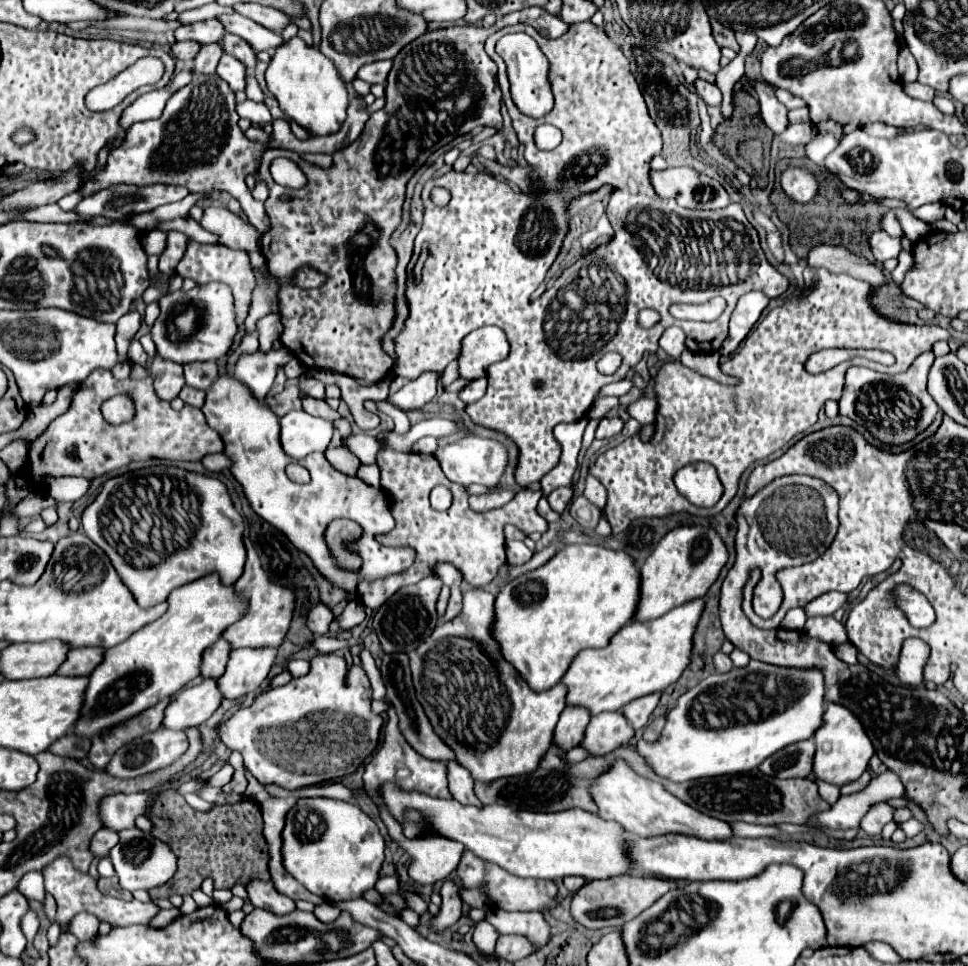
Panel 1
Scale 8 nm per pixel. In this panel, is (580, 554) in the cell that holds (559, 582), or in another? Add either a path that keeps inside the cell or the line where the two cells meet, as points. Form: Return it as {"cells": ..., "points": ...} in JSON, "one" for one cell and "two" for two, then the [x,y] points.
{"cells":"one","points":[[568,568]]}

